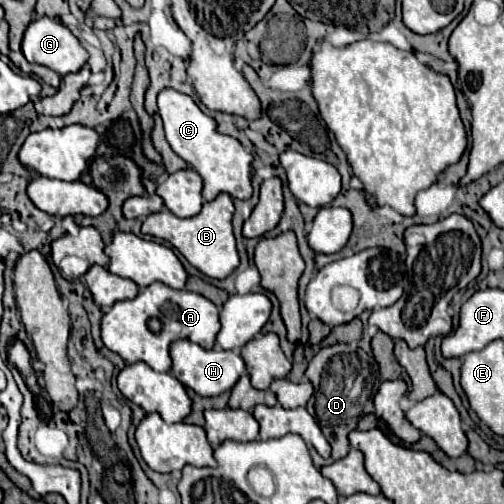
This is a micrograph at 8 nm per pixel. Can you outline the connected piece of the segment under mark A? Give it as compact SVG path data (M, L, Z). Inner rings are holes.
M152 283L144 287L136 299L132 301L120 301L114 303L114 307L102 317L102 341L104 345L118 353L124 361L136 363L144 361L154 371L170 371L172 359L170 359L170 345L178 339L188 339L192 343L198 343L204 349L212 349L216 335L220 331L220 311L214 303L208 303L202 295L196 295L188 289L172 289L164 287L164 283ZM148 319L160 319L162 329L160 333L154 333L148 329Z

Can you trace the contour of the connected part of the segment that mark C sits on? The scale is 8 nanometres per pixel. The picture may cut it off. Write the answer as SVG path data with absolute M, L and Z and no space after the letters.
M174 89L160 91L158 109L160 109L160 117L164 121L166 139L168 139L170 147L188 165L192 165L198 171L198 175L204 179L202 195L206 201L216 199L220 193L230 193L236 199L250 199L252 197L252 185L250 185L252 155L234 137L220 135L216 131L214 119L204 115L188 95L178 93Z

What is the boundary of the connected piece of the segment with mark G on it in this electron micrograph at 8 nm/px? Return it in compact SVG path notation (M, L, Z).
M36 19L28 25L22 39L22 53L30 63L50 67L58 75L76 73L88 61L88 51L54 19Z

